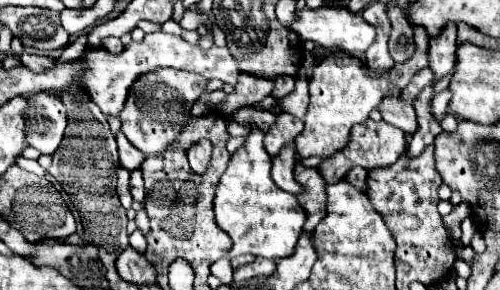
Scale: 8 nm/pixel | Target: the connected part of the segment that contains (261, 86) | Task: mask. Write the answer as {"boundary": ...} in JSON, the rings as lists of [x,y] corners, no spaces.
{"boundary":[[[242,73],[240,81],[236,85],[236,91],[230,93],[218,105],[218,111],[222,115],[232,115],[240,107],[260,103],[264,97],[268,97],[272,93],[272,89],[274,89],[274,81],[272,79],[262,79],[262,77],[256,77],[256,75]]]}

